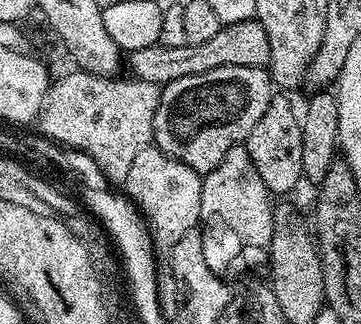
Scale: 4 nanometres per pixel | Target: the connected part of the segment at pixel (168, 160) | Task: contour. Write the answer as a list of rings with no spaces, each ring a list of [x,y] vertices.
[[[148,146],[137,154],[133,167],[121,185],[127,200],[138,209],[146,220],[154,247],[163,254],[170,253],[185,234],[196,231],[201,220],[201,190],[203,176],[195,172],[187,164],[182,164],[168,152],[160,148]]]

